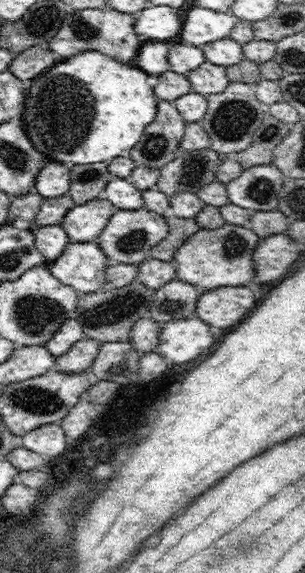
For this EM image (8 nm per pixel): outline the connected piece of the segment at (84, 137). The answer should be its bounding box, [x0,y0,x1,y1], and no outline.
[21,51,158,167]

